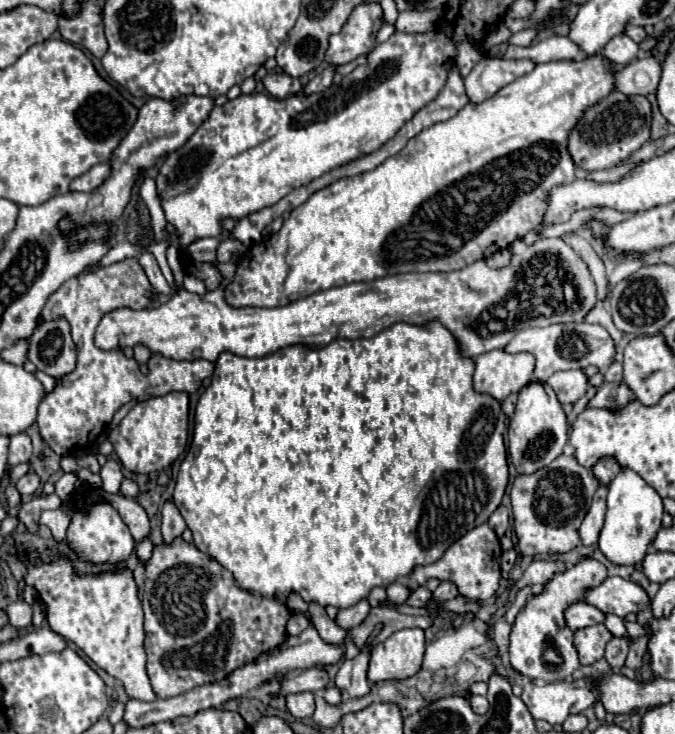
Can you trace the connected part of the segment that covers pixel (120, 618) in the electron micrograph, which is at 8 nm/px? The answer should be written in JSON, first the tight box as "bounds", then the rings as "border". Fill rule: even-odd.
{"bounds":[24,558,156,702],"border":[[[58,558],[28,570],[24,580],[34,586],[38,596],[44,600],[46,618],[54,632],[74,642],[98,668],[118,678],[130,698],[142,702],[156,700],[146,674],[142,604],[138,600],[134,578],[128,570],[120,574],[76,576],[72,564],[66,558]]]}

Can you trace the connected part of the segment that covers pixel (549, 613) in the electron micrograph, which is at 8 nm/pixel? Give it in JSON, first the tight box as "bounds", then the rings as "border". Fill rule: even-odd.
{"bounds":[510,558,608,682],"border":[[[586,558],[576,566],[568,568],[562,574],[556,574],[544,588],[542,594],[528,600],[526,608],[518,614],[512,632],[510,632],[510,664],[516,672],[542,682],[562,682],[570,678],[578,668],[578,654],[572,644],[572,630],[564,624],[564,608],[572,602],[584,598],[584,590],[590,586],[598,586],[606,580],[608,570],[602,562],[594,558]]]}

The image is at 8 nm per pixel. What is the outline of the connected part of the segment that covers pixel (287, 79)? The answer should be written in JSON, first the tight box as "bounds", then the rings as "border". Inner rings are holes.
{"bounds":[264,72,302,98],"border":[[[282,72],[280,74],[268,74],[264,78],[264,86],[268,88],[268,92],[274,98],[288,98],[288,96],[294,96],[302,90],[298,78],[292,78],[292,76],[282,74]]]}

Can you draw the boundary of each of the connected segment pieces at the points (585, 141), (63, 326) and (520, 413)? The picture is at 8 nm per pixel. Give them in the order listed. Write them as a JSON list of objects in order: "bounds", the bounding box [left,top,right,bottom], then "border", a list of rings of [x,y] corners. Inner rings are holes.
[{"bounds":[568,90,652,170],"border":[[[612,90],[604,100],[586,108],[578,124],[568,136],[568,152],[572,162],[586,170],[608,170],[628,160],[644,142],[650,140],[650,116],[652,108],[644,96],[626,96]]]},{"bounds":[26,320,76,378],"border":[[[66,320],[42,322],[30,338],[26,358],[52,378],[64,378],[76,368],[76,346]]]},{"bounds":[508,382,568,474],"border":[[[530,382],[518,394],[516,412],[508,424],[508,452],[518,474],[534,474],[548,466],[568,440],[568,422],[556,394],[542,382]]]}]

